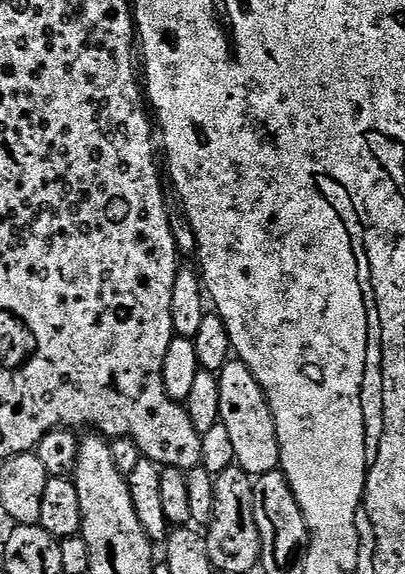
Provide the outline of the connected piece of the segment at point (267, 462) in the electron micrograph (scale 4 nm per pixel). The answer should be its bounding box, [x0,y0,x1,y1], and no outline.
[219,360,281,476]

